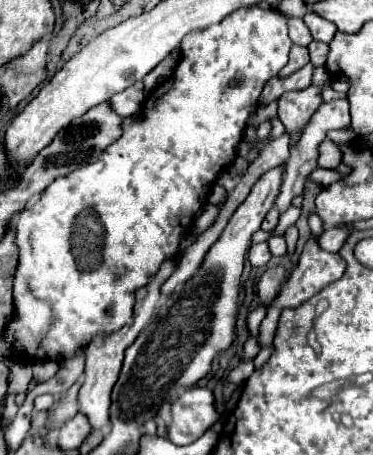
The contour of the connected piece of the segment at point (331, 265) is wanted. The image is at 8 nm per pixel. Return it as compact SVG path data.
M316 213L310 216L309 226L312 235L310 236L309 241L307 241L307 245L305 245L301 257L299 257L299 263L295 265L295 269L293 269L291 275L287 277L287 283L281 287L281 293L275 297L273 305L269 307L267 317L265 317L263 323L261 323L261 335L259 335L261 347L265 347L265 345L269 345L269 343L273 341L275 329L277 329L277 321L279 321L279 315L281 315L281 311L283 311L285 307L299 307L301 303L305 303L307 299L311 299L313 295L317 295L323 287L327 287L329 283L333 283L333 281L337 281L337 279L343 277L345 267L347 267L345 259L343 259L339 253L325 253L325 251L317 245L317 234L322 233L322 225L322 220Z

